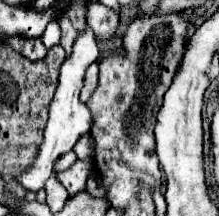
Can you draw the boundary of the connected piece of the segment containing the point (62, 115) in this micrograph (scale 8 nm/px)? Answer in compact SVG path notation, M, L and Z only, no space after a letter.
M86 26L84 32L80 32L80 36L76 38L74 46L72 46L72 54L64 60L58 77L58 88L54 94L54 100L50 104L50 118L48 118L48 126L44 130L44 142L40 146L40 154L36 158L36 162L22 174L18 176L20 184L30 190L36 192L44 186L44 182L52 176L52 164L58 156L62 156L64 152L72 150L72 146L76 144L76 140L80 138L80 134L90 130L90 112L86 108L86 104L80 102L80 90L82 90L82 82L84 82L84 72L86 68L98 60L98 46L96 46L96 38L90 26Z

